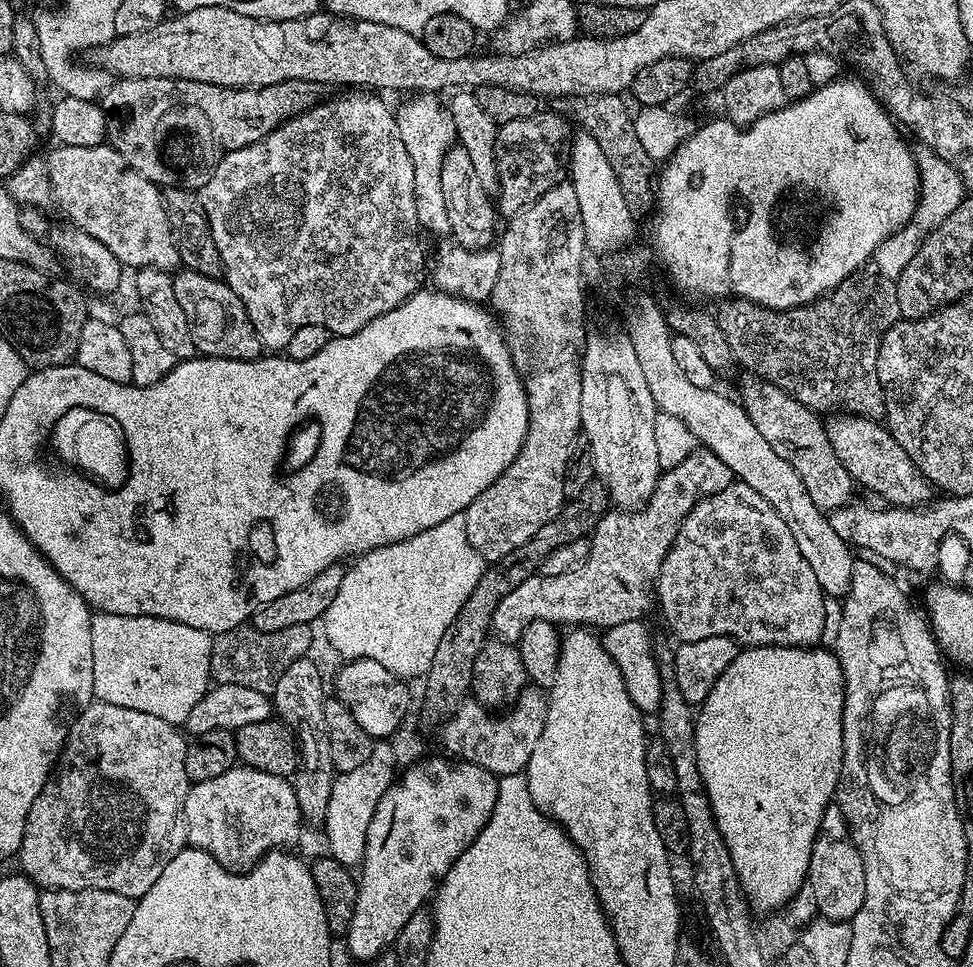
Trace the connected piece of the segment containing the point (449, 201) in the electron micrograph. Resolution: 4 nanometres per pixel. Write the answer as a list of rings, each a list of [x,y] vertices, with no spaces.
[[[453,146],[445,154],[441,168],[442,188],[445,194],[446,214],[449,215],[450,236],[461,248],[486,248],[497,239],[498,208],[490,197],[489,189],[482,186],[482,178],[478,178],[478,170],[474,170],[474,162],[470,162],[470,154],[459,146]]]

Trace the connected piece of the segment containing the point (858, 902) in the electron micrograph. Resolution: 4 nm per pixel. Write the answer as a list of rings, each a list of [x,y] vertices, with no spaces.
[[[838,806],[828,807],[822,814],[818,834],[814,838],[814,850],[810,854],[807,883],[812,884],[812,900],[825,920],[851,921],[862,910],[866,898],[866,870],[862,854],[852,840],[846,818]]]

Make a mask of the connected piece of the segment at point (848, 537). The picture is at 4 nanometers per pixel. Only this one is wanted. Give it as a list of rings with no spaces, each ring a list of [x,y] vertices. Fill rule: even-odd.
[[[947,495],[930,503],[911,508],[886,506],[878,510],[868,504],[849,501],[829,515],[834,532],[849,545],[866,548],[872,553],[900,566],[916,572],[930,572],[937,562],[938,548],[948,535],[956,533],[956,516],[944,516],[944,512],[952,512],[952,504],[956,504],[956,496]]]

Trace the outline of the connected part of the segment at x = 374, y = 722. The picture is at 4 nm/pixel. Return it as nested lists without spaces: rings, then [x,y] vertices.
[[[352,658],[341,664],[344,665],[336,676],[335,699],[348,707],[350,714],[354,714],[354,722],[358,722],[368,736],[388,738],[408,712],[408,688],[404,685],[407,683],[373,660]]]

